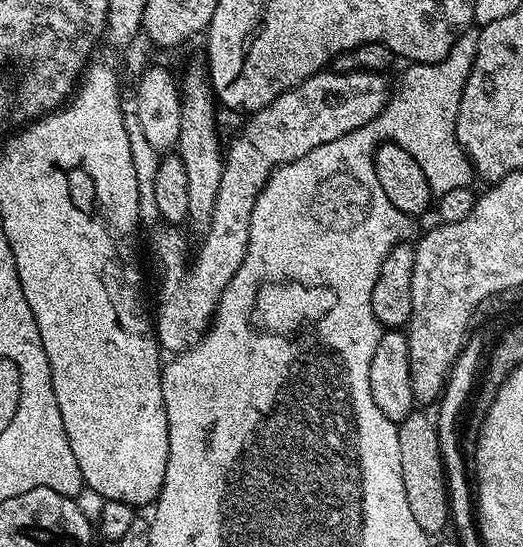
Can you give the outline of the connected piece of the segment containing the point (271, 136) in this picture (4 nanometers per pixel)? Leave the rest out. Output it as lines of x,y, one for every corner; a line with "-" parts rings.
325,68
320,73
307,78
293,90
282,92
269,106
255,111
249,117
252,119
245,124
244,131
229,146
227,143
222,184
218,188
213,220
208,231
199,239
200,247
197,248
192,263
188,266
188,242
184,239
180,228
172,224
161,225
161,230
152,238
152,250
160,261
160,303
156,306
156,318
154,314
154,337
161,351
168,353
169,350
169,355
172,356
183,354
208,331
222,292
234,278
248,254
252,209
262,188
276,171
276,167
285,166
288,162
296,162
315,146
330,144
330,140
338,140
338,136
346,136
346,132
352,132
368,122
373,122
382,113
390,97
386,79
384,74
366,72
337,74
335,70

